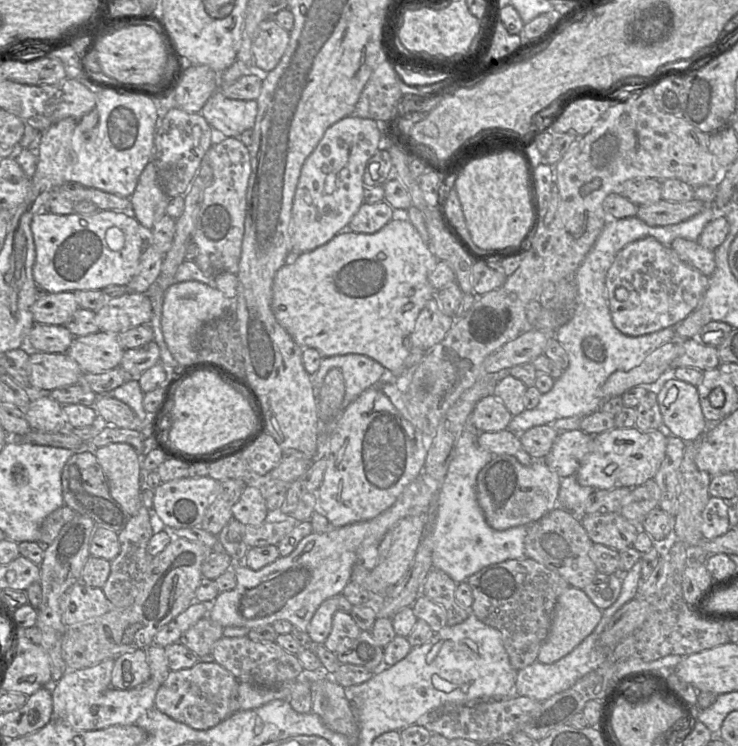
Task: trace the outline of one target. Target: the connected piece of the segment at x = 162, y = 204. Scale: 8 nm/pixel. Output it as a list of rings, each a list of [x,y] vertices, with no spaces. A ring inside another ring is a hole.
[[[152,160],[143,169],[129,199],[135,219],[147,229],[152,229],[154,224],[165,215],[171,198],[162,189]]]

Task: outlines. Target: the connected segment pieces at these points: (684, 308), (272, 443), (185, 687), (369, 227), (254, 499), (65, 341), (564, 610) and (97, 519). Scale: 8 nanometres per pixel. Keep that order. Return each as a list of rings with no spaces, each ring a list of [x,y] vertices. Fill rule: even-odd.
[[[653,238],[637,240],[618,252],[606,275],[605,286],[612,322],[622,334],[632,337],[674,327],[699,307],[708,284],[709,277],[681,261],[670,247],[661,245]]]
[[[268,433],[257,436],[238,454],[242,454],[248,468],[259,476],[273,470],[284,456],[275,439]]]
[[[198,661],[191,668],[169,671],[156,693],[154,707],[194,729],[207,730],[239,711],[239,683],[230,671],[215,661]]]
[[[382,201],[375,204],[363,203],[351,219],[348,228],[352,232],[373,234],[392,220],[393,208]]]
[[[246,486],[232,507],[232,517],[244,525],[258,526],[266,521],[268,509],[259,486]]]
[[[35,324],[21,347],[33,352],[66,353],[73,339],[64,325]]]
[[[568,587],[559,597],[552,615],[549,634],[542,644],[537,661],[542,664],[553,664],[569,654],[596,628],[602,618],[600,610],[586,595],[574,587]]]
[[[94,450],[78,451],[64,465],[61,477],[64,504],[76,513],[89,517],[96,526],[102,526],[119,533],[125,527],[130,516],[111,496],[108,481]]]

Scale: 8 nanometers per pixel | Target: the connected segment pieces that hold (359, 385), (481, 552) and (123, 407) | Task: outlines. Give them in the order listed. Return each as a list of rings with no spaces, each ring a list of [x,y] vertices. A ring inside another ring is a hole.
[[[346,354],[346,355],[335,355],[335,356],[330,356],[330,357],[324,357],[321,361],[320,367],[317,370],[317,372],[311,375],[313,392],[314,392],[315,399],[317,401],[317,410],[318,410],[318,397],[319,397],[319,393],[324,382],[324,378],[326,374],[328,373],[328,371],[332,368],[339,368],[341,370],[343,378],[344,378],[344,382],[345,382],[345,396],[342,402],[342,410],[346,408],[351,402],[353,402],[363,391],[370,388],[372,385],[378,382],[391,382],[391,381],[397,380],[397,379],[392,378],[390,376],[389,371],[385,367],[383,367],[380,363],[378,363],[377,361],[365,355]]]
[[[472,426],[460,437],[453,459],[440,490],[437,492],[437,510],[430,525],[433,569],[439,569],[457,584],[465,582],[482,569],[506,560],[524,559],[528,526],[521,525],[504,531],[492,529],[477,501],[477,477],[494,455],[479,447],[477,432]]]
[[[98,395],[94,405],[93,405],[97,415],[108,424],[108,426],[116,426],[118,428],[134,429],[142,433],[146,426],[145,422],[141,422],[139,418],[136,417],[135,412],[124,402],[105,395]]]

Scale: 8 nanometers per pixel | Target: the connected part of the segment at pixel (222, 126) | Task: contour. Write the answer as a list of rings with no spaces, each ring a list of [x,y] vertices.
[[[217,90],[200,113],[222,136],[239,137],[245,130],[253,129],[258,104],[256,100],[229,99]]]

